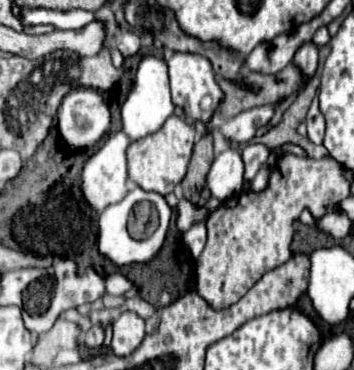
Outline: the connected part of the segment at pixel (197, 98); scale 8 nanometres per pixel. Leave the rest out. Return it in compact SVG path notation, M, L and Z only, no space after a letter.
M173 53L173 57L167 61L169 65L169 81L171 81L171 95L173 103L183 107L183 113L193 123L209 123L219 109L219 103L223 101L223 91L215 81L215 73L211 63L203 55L193 53Z

